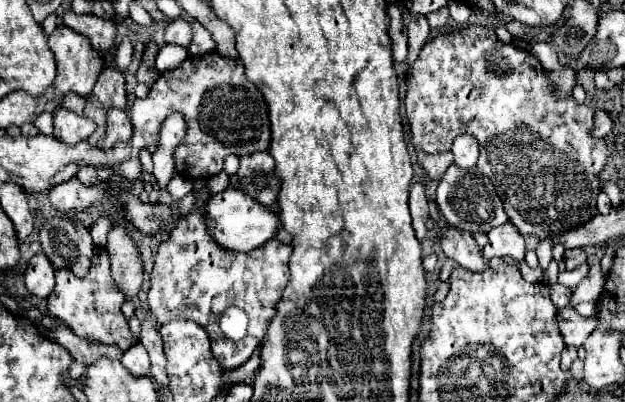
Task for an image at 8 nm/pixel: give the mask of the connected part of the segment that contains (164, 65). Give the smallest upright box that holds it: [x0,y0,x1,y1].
[156,44,188,72]

